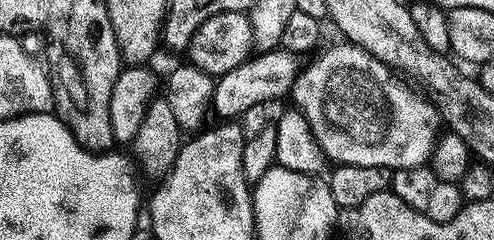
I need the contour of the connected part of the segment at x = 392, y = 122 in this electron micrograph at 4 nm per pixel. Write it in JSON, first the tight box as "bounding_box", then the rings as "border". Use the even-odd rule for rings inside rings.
{"bounding_box":[291,43,443,170],"border":[[[346,43],[344,47],[345,54],[335,59],[333,64],[329,60],[315,60],[304,67],[297,81],[293,83],[291,100],[294,100],[297,103],[294,105],[305,113],[305,120],[309,123],[313,137],[319,142],[324,141],[324,151],[331,156],[333,152],[337,164],[379,166],[390,170],[428,165],[429,157],[433,155],[433,146],[443,128],[437,107],[420,91],[410,87],[382,60],[375,58],[358,44]],[[357,92],[365,92],[365,100],[356,100]]]}

